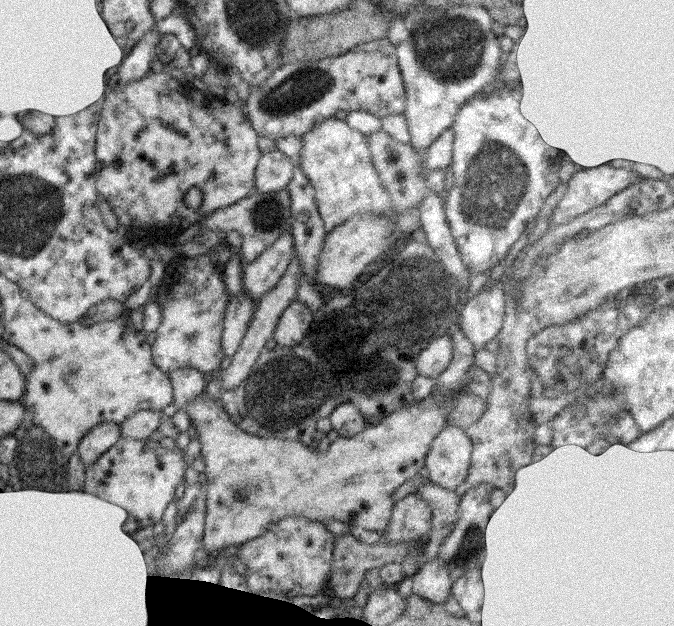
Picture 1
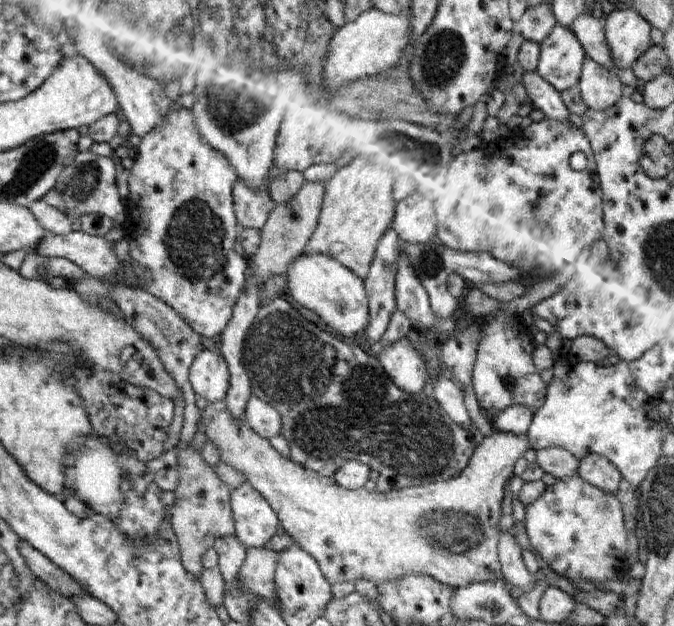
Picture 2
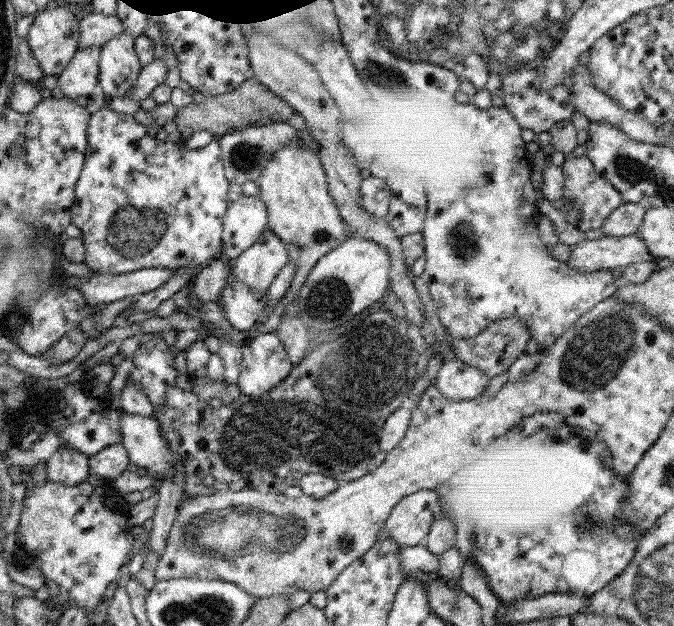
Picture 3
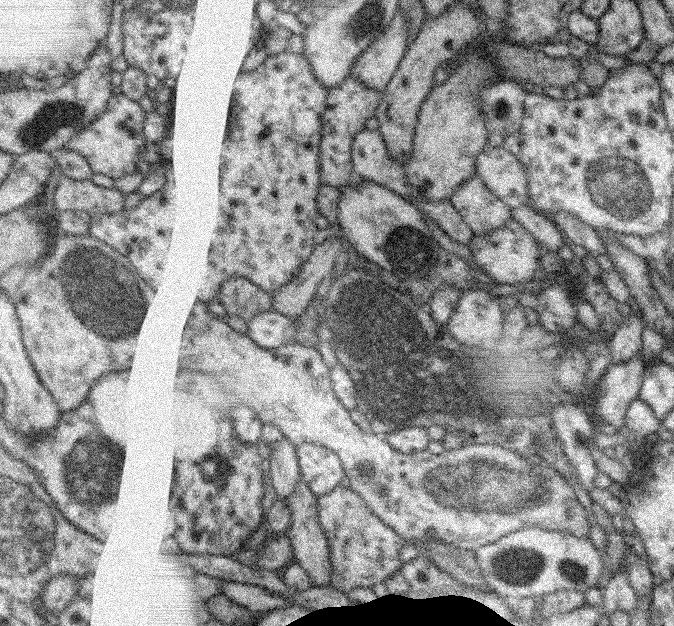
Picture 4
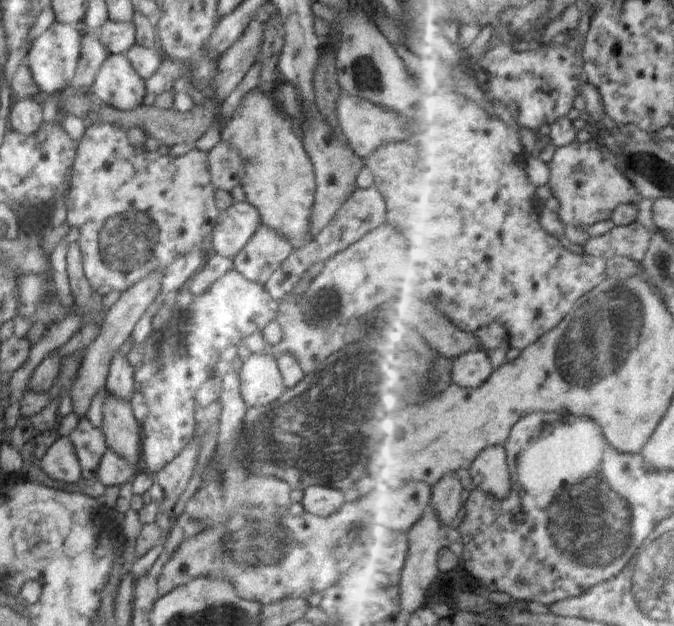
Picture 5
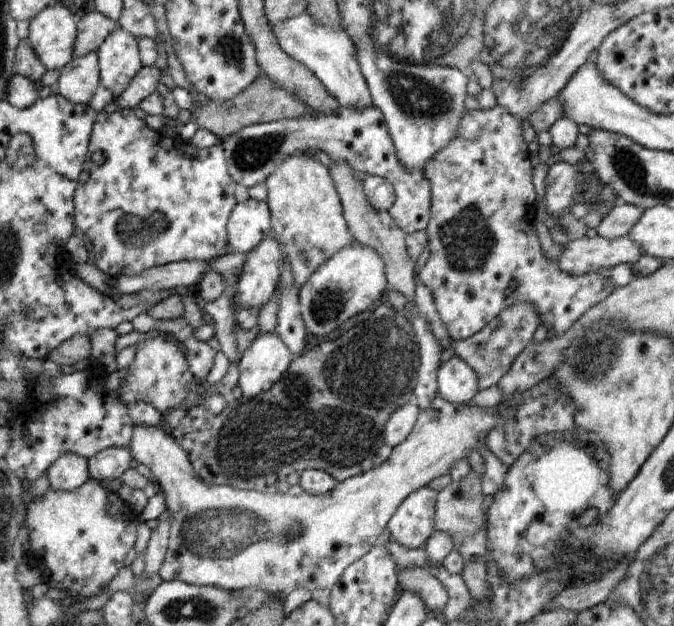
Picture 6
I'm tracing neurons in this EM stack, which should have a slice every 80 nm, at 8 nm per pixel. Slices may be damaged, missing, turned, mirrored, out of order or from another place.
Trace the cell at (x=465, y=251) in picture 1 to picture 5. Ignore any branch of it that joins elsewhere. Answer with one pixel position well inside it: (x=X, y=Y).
(x=484, y=260)

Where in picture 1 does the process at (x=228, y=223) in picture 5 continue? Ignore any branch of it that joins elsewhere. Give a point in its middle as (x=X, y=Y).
(x=274, y=172)

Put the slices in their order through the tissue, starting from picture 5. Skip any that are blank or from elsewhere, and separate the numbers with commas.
5, 4, 3, 6, 2, 1

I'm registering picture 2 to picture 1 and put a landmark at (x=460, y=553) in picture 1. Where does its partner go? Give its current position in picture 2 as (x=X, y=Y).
(x=246, y=611)

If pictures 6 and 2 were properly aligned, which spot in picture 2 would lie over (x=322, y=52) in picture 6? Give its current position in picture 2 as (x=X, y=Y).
(x=357, y=55)

